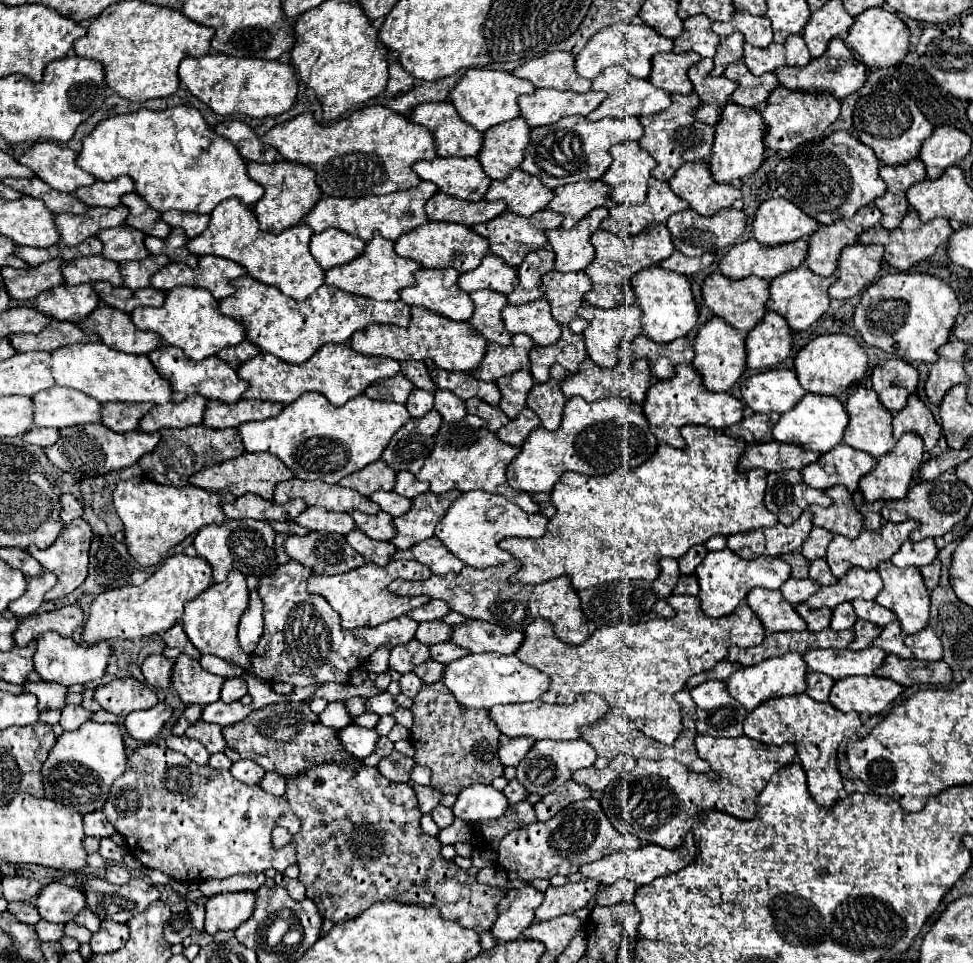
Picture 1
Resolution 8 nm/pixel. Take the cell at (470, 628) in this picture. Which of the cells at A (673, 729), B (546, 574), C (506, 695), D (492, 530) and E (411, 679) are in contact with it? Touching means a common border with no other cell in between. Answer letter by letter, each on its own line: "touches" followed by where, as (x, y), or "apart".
A: touches (521, 643)
B: apart
C: touches (492, 651)
D: apart
E: apart

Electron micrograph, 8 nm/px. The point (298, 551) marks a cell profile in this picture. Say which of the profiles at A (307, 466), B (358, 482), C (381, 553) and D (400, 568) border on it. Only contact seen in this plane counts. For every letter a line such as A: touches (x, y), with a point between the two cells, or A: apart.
A: apart
B: apart
C: touches (354, 549)
D: touches (338, 573)

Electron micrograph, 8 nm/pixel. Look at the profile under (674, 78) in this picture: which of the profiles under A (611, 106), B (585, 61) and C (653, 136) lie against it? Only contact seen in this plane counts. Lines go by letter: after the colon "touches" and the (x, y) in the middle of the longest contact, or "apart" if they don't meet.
A: touches (658, 87)
B: touches (652, 58)
C: touches (682, 93)

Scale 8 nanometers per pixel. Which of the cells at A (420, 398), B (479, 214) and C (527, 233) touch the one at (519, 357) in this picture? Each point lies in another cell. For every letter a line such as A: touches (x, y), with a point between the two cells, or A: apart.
A: apart
B: apart
C: apart

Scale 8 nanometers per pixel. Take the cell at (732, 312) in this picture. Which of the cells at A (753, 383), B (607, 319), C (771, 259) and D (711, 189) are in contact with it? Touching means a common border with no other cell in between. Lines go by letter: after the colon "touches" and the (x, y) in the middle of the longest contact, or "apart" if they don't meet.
A: apart
B: apart
C: touches (743, 277)
D: apart

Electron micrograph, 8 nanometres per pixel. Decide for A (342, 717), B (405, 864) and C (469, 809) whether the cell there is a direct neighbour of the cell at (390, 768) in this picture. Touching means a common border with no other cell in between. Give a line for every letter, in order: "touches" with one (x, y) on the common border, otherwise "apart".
A: apart
B: touches (389, 779)
C: apart

